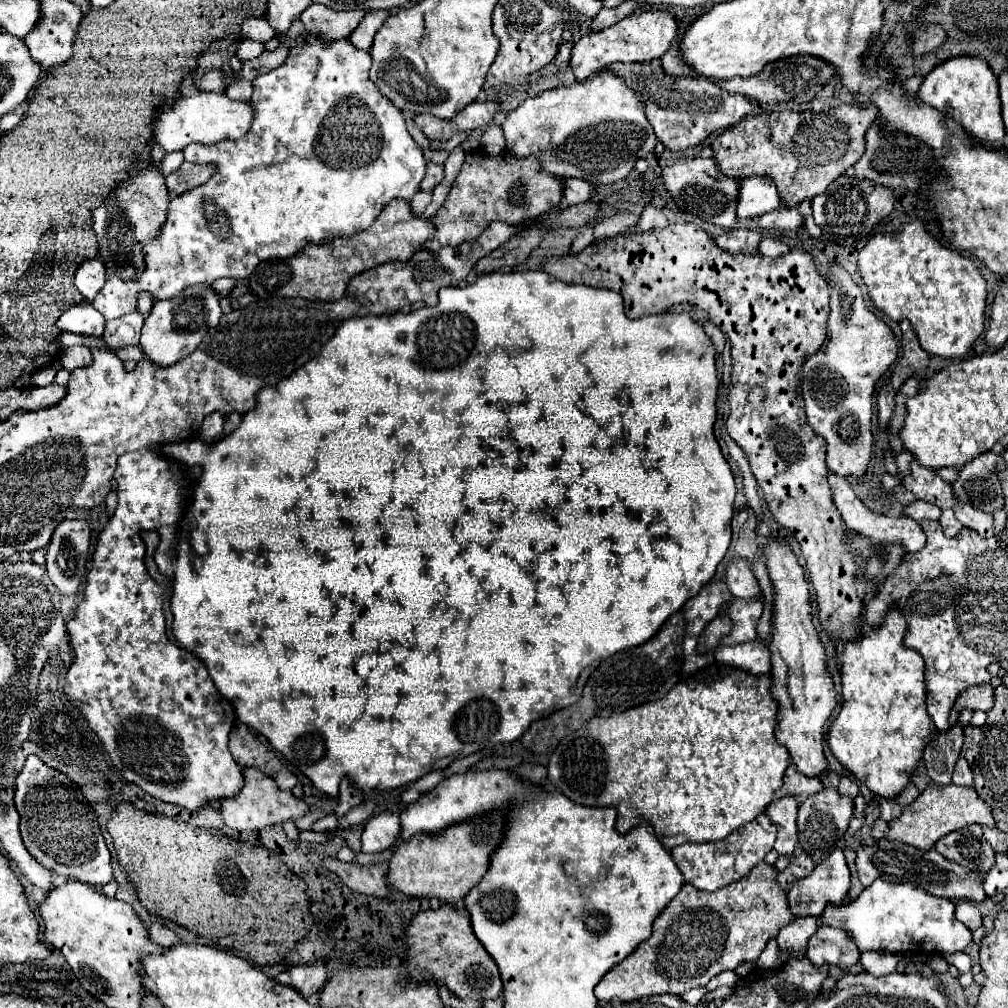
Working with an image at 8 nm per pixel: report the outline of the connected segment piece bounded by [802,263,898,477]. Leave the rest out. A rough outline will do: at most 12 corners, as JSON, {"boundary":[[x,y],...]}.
{"boundary":[[832,263],[828,337],[802,367],[808,425],[862,477],[892,329]]}

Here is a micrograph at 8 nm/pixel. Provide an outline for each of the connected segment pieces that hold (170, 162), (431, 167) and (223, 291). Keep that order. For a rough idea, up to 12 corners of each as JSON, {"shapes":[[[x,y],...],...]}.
{"shapes":[[[182,151],[167,153],[161,162],[166,178],[184,160]],[[428,163],[420,191],[432,191],[444,179],[442,167]],[[218,279],[212,283],[218,295],[228,297],[236,281],[234,279]]]}

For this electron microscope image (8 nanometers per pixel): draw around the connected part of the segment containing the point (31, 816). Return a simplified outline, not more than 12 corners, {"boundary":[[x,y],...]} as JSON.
{"boundary":[[28,755],[16,779],[26,849],[96,887],[110,851],[82,789]]}

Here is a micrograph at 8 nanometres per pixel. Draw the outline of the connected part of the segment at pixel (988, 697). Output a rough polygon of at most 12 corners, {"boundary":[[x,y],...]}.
{"boundary":[[990,683],[968,687],[956,699],[950,727],[964,709],[988,711],[992,707]]}

